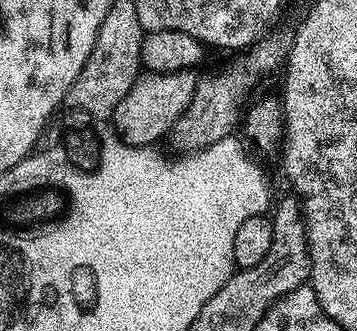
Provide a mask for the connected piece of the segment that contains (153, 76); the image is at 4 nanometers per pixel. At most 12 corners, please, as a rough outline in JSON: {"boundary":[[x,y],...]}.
{"boundary":[[196,71],[146,72],[115,106],[112,127],[156,145],[187,110]]}

